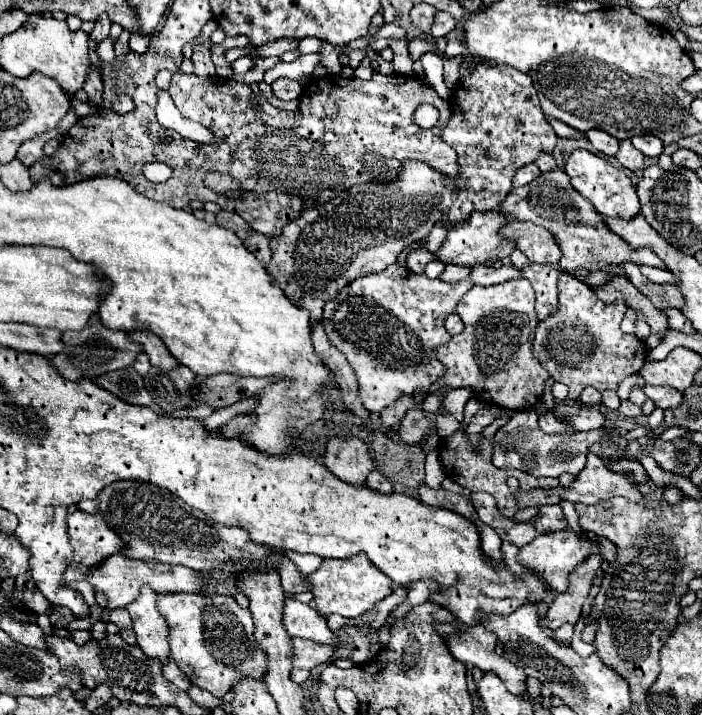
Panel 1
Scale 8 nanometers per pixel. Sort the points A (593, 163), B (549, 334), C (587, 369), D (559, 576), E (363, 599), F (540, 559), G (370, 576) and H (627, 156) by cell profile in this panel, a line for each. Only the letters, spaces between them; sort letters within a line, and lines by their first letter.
A
B C
D F
E G
H

